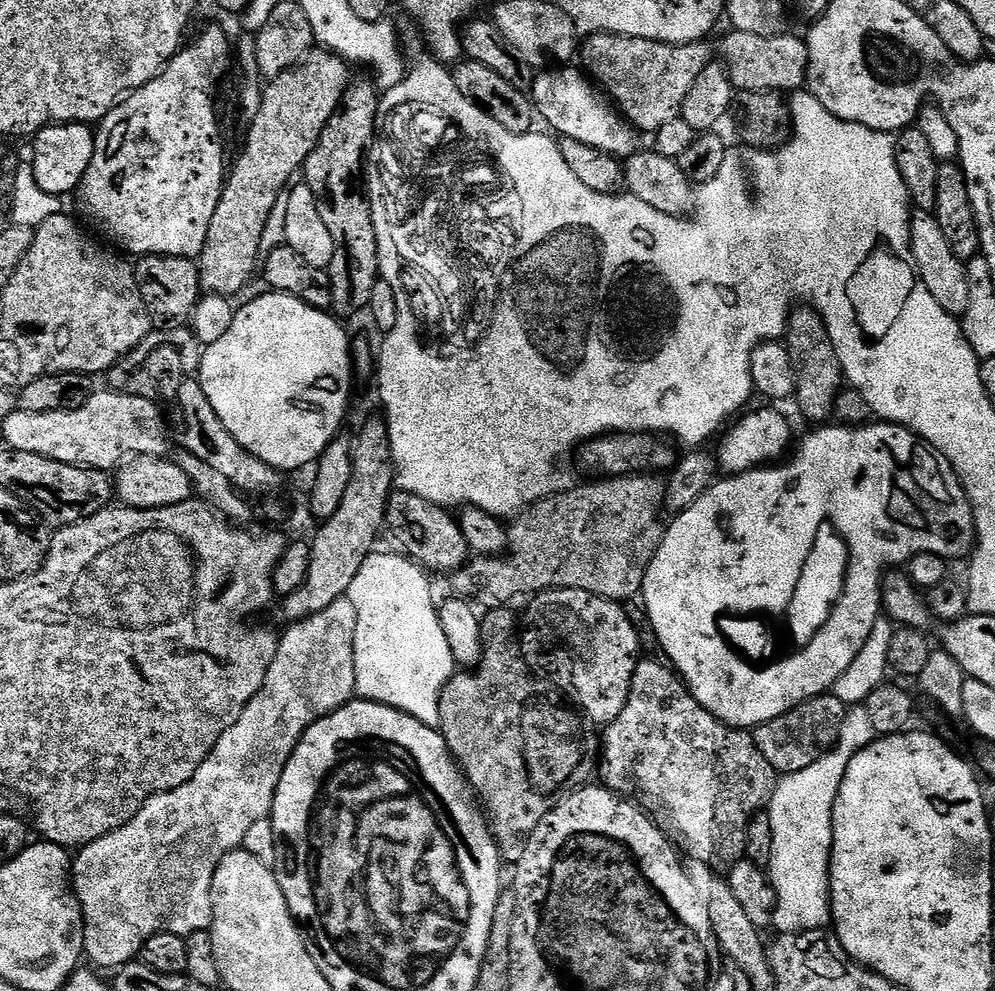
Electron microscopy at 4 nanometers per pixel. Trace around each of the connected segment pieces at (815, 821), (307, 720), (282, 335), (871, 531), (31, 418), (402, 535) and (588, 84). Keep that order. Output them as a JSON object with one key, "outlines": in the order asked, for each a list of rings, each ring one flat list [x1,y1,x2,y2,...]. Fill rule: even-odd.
{"outlines":[[[856,706,842,722,838,742,814,766,785,775,777,783,766,811,774,834,772,860,766,871,776,892,772,922,777,933,818,932,829,927,832,906,828,895,828,867,832,857,832,811,848,764,867,744,877,739,870,714]],[[345,598,334,602,330,606,326,606,326,610,322,610,318,614,307,616,305,620,295,621,289,627,292,629,285,636,281,635,279,637,276,646,276,657,272,665,268,667,268,673,264,679,264,684,260,687,259,694,245,706,238,718,238,722,234,722,234,726,230,726,224,731,222,738,213,746,212,753,204,759,202,766,198,766,194,778,190,778,190,782,186,782,174,790,159,792,156,796,152,796,142,806,140,813,126,826,122,826,118,830,114,830,94,842,84,845,83,848,75,853,70,877,72,890,76,894,76,901,80,904,82,918,84,919,84,951,87,959,90,958,97,964,97,966,95,965,97,969,112,968,111,970,116,970,125,964,133,963,139,957,146,938,150,938,154,934,165,932,166,934,178,934,186,938,195,932,207,932,211,929,212,879,222,862,222,858,226,858,226,854,237,851,243,845,246,838,246,830,250,830,250,826,254,826,254,822,271,817,272,807,274,806,274,794,278,790,278,782,282,778,282,770,286,766,286,762,294,754,294,750,298,746,300,739,303,738,306,729,314,722,321,720,323,716,337,712,341,706,353,699,356,691,355,626,357,615,357,605,353,604,351,599]],[[275,290,265,291,265,296,260,296,257,300,252,300,249,304,244,304,235,309,230,330,218,338,218,342,207,345,203,349,200,357,200,370,198,373,199,391,206,394,210,406,214,408,222,424,243,446,244,451,254,454,262,462,266,462,272,468,278,468,285,474,291,474,295,468,304,468,307,464,315,465,323,453,332,444,336,437,341,435,340,427,344,424,344,419,348,416,348,403,352,400,352,378,354,379,353,367,353,341,348,338,348,332,343,328,341,321,337,319,331,311,323,308,315,308,306,302,302,302,293,296,287,296,284,292]],[[891,422,875,423,864,424,861,428,817,427,820,429,810,433,797,446,796,453,794,448,783,462,732,474,724,478,728,480,714,483,689,508,681,511,673,524,667,525,664,541,658,546,644,579,644,608,648,611,648,620,652,623,657,642,664,647,671,667,684,681,692,697,714,714,714,718,732,728,755,730,760,724,786,714,815,696,825,695,833,687,866,645,875,620,882,616,882,581,889,570,899,569,896,568,899,564,907,565,925,554,949,558,973,551,976,522,972,518,972,504,951,462,908,428]],[[93,391,85,404,69,412,11,412,2,420,4,440,8,443,5,445,14,452,29,452,63,464,101,470,115,469,125,458,163,457,167,453,164,451,168,448,168,432,164,429,165,417,160,417,161,405,155,400,103,391]],[[396,490,388,497,386,528,387,531,392,531,402,543,416,548,410,552,411,559,429,573,448,574,469,563,470,549,457,517,449,509,441,508,439,504,426,502,423,495,415,491]],[[560,66,555,70,541,71,533,79,530,99,539,119,541,121,545,120,553,128,553,130,551,129,553,133,561,132,559,135,565,140,586,142,586,146,594,146,594,150,602,150,606,154,617,158,635,156,638,151,638,145,636,145,637,129,633,128,631,123,613,107,609,97,583,71,580,72,575,72,572,66]]]}

